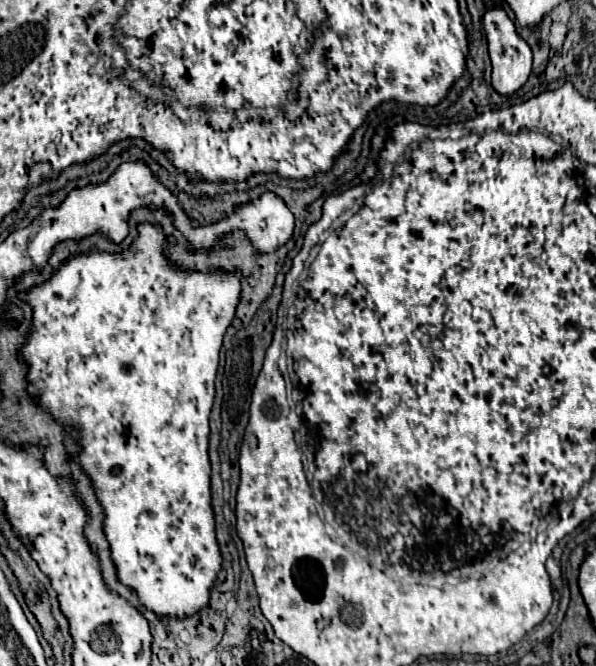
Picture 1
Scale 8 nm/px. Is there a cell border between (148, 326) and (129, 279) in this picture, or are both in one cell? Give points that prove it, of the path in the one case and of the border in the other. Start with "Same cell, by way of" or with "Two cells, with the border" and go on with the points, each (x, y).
Same cell, by way of (144, 329), (133, 325), (136, 293)

